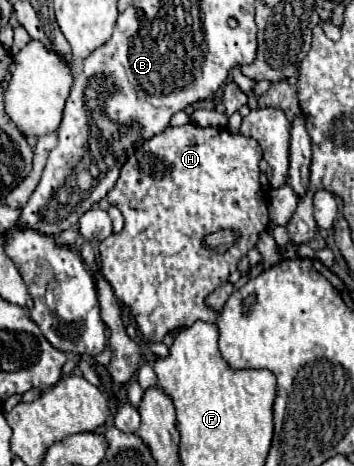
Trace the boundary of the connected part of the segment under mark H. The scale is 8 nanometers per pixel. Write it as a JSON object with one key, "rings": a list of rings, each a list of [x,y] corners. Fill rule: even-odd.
{"rings":[[[185,124],[153,136],[123,164],[121,176],[107,194],[107,200],[121,210],[125,226],[119,234],[111,234],[99,244],[99,256],[103,276],[113,286],[117,300],[129,306],[145,344],[163,342],[165,334],[187,328],[197,320],[213,322],[217,318],[217,314],[203,304],[205,296],[227,282],[239,258],[255,246],[259,232],[269,224],[267,198],[259,184],[261,158],[261,146],[253,138],[231,134],[223,128]],[[219,228],[233,228],[239,232],[239,238],[231,250],[215,256],[213,250],[201,246],[201,238]]]}

